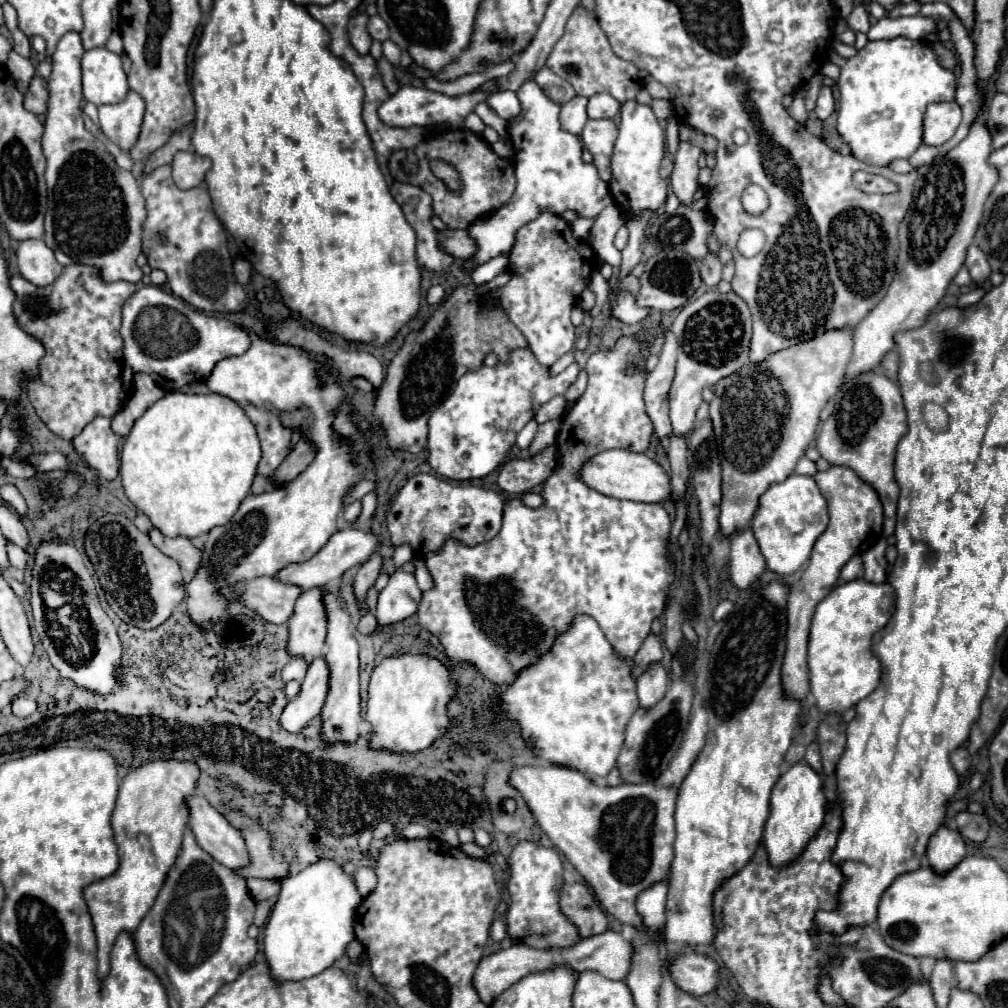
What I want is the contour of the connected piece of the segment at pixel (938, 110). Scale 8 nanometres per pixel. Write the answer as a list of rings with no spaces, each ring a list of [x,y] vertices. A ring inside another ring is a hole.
[[[956,101],[928,105],[924,115],[924,145],[930,145],[930,147],[944,145],[958,129],[960,119],[962,119],[962,113]]]

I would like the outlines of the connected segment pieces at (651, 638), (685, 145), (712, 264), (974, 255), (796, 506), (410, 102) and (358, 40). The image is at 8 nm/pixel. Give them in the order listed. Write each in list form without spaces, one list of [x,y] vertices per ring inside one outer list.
[[[650,633],[642,647],[638,649],[638,653],[634,655],[634,671],[632,671],[632,677],[638,677],[640,673],[644,673],[644,669],[650,665],[650,663],[658,663],[662,659],[662,641],[658,635]]]
[[[680,141],[674,155],[674,171],[670,175],[670,185],[680,203],[690,205],[692,195],[698,187],[698,157],[700,149],[688,141]]]
[[[706,255],[706,259],[700,261],[700,275],[708,287],[716,287],[722,279],[722,265],[720,265],[718,257]]]
[[[970,245],[966,251],[966,263],[964,263],[974,279],[974,283],[984,283],[990,277],[990,265],[986,255],[982,253],[982,249],[978,245]]]
[[[792,473],[786,481],[774,483],[760,497],[758,509],[752,517],[752,531],[758,539],[766,567],[780,577],[792,575],[802,569],[812,553],[816,539],[828,527],[828,505],[820,493],[814,477]]]
[[[404,85],[378,107],[378,115],[390,127],[416,127],[416,125],[426,127],[426,125],[438,125],[440,121],[452,121],[452,127],[460,129],[464,117],[468,113],[472,113],[474,105],[484,101],[484,97],[486,97],[486,93],[466,93],[466,95],[458,95],[458,97],[448,97],[448,95],[436,93],[436,91],[430,91],[424,87]]]
[[[358,13],[348,23],[348,39],[360,55],[368,55],[368,49],[372,43],[372,39],[368,37],[368,31],[366,31],[366,21],[368,21],[368,15]]]

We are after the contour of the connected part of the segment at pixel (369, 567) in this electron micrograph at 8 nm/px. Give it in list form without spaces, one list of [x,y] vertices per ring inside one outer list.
[[[376,553],[376,557],[372,557],[370,561],[366,561],[358,569],[356,581],[354,581],[354,595],[356,595],[356,601],[358,603],[364,603],[366,601],[368,589],[376,583],[376,577],[378,577],[380,571],[382,571],[382,557],[378,553]]]

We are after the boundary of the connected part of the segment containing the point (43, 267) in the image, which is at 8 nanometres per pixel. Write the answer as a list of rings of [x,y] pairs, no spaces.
[[[42,239],[20,241],[16,249],[16,263],[20,275],[38,287],[52,285],[62,273],[62,265]]]

